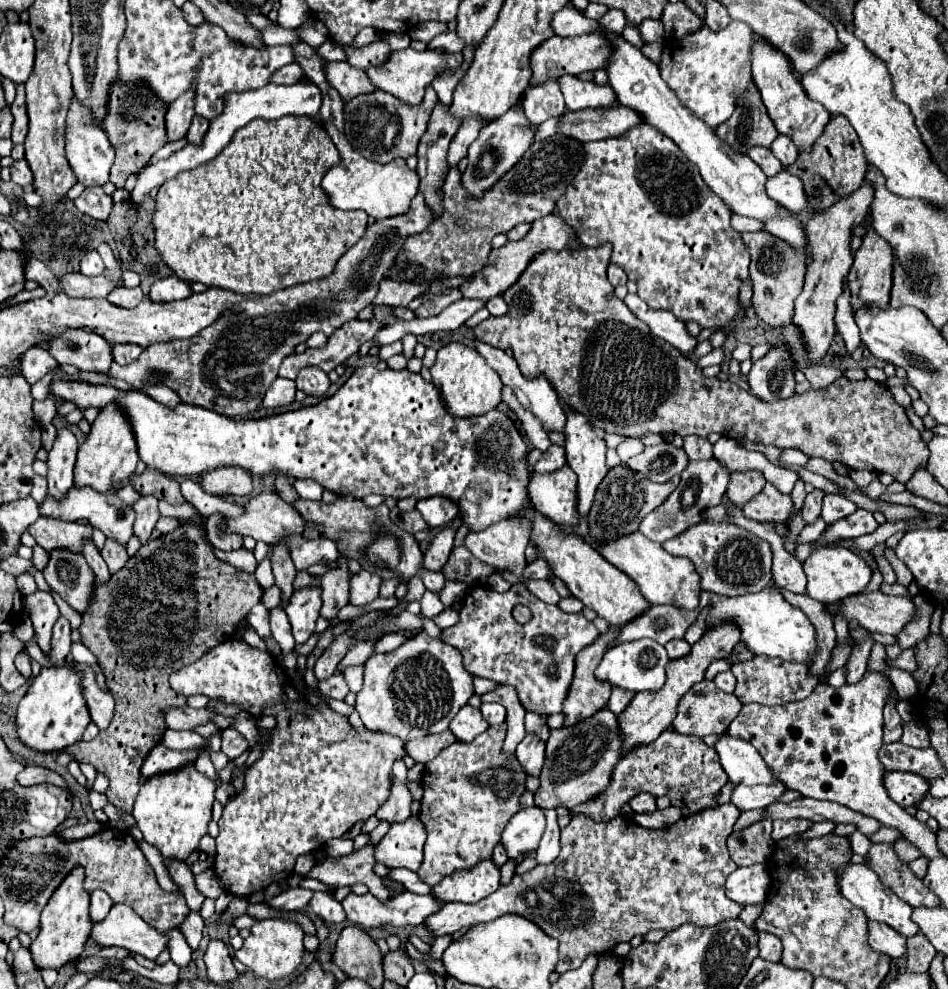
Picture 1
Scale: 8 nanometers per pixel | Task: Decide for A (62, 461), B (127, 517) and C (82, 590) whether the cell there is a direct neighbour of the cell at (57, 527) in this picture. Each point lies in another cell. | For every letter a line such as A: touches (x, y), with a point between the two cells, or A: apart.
A: apart
B: touches (67, 520)
C: touches (65, 547)

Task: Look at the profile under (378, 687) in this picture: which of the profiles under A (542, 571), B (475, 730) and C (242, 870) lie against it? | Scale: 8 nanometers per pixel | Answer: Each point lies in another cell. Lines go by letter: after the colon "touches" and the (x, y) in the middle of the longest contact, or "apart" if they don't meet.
A: apart
B: touches (455, 714)
C: touches (386, 733)

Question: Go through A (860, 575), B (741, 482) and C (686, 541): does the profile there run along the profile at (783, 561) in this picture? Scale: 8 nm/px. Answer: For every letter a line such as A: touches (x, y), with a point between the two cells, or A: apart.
A: touches (805, 577)
B: touches (731, 501)
C: touches (761, 539)

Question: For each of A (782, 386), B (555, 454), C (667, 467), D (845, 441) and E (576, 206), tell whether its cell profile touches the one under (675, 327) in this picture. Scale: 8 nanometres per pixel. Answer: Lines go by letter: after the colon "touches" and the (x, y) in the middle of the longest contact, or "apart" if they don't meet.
A: apart
B: apart
C: apart
D: touches (653, 332)
E: touches (659, 309)

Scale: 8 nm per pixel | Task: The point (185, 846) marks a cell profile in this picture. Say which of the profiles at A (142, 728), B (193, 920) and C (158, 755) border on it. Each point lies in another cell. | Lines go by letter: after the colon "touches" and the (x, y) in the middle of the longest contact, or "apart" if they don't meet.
A: touches (135, 798)
B: apart
C: touches (171, 769)

